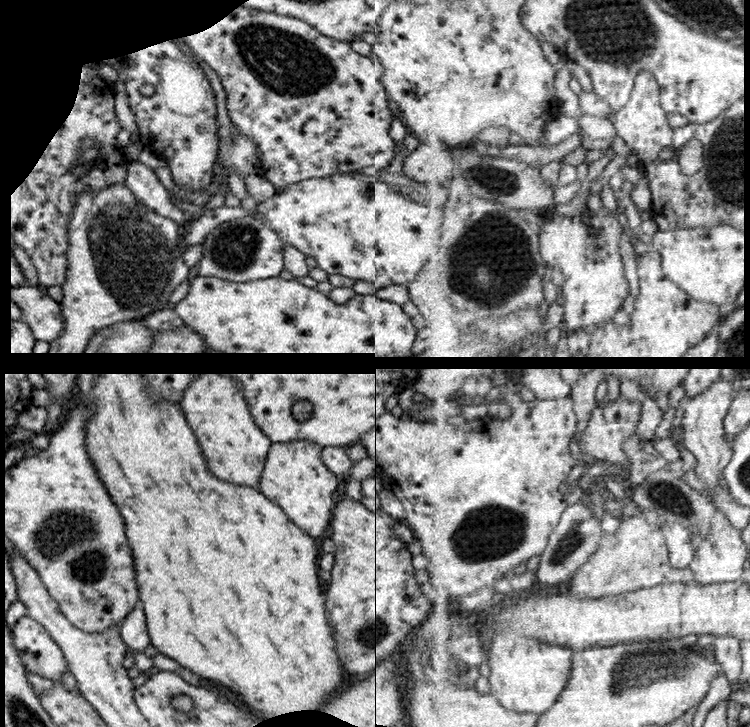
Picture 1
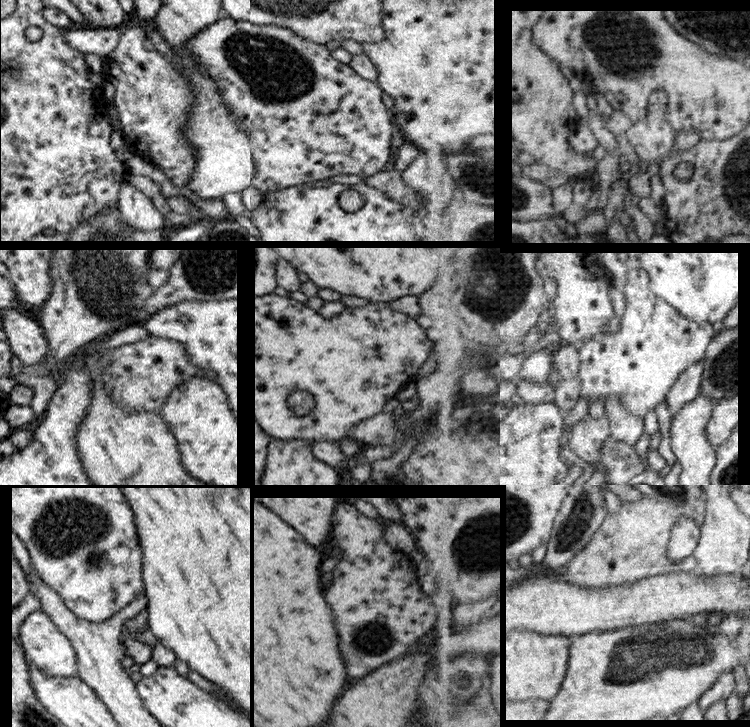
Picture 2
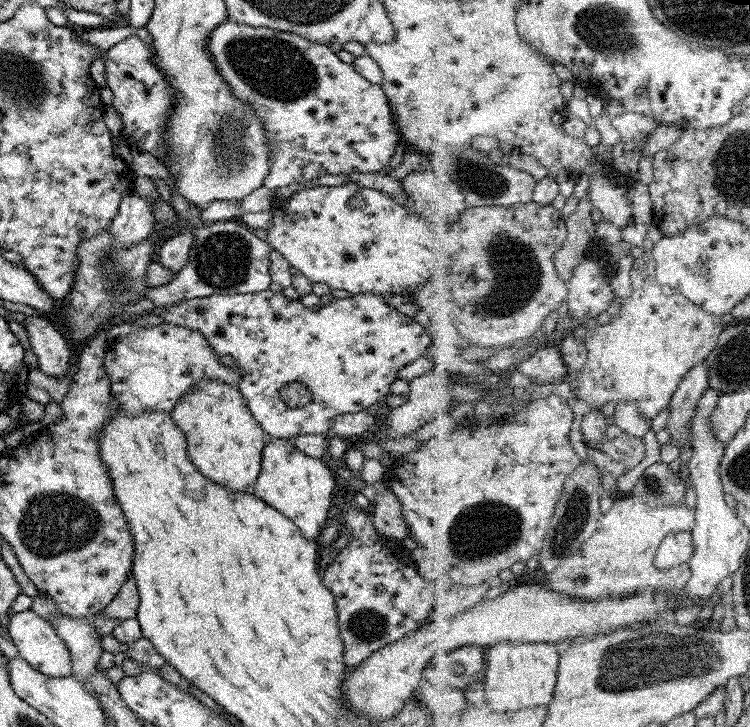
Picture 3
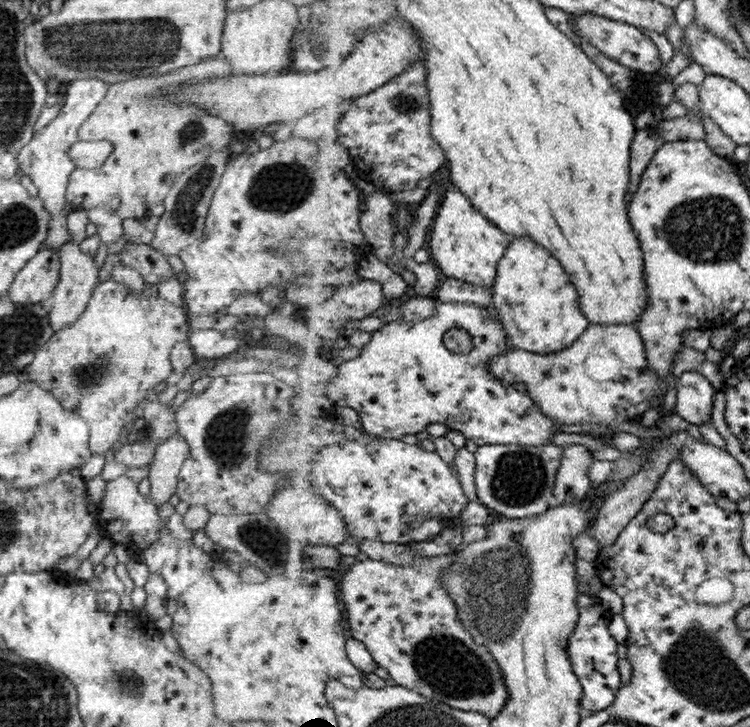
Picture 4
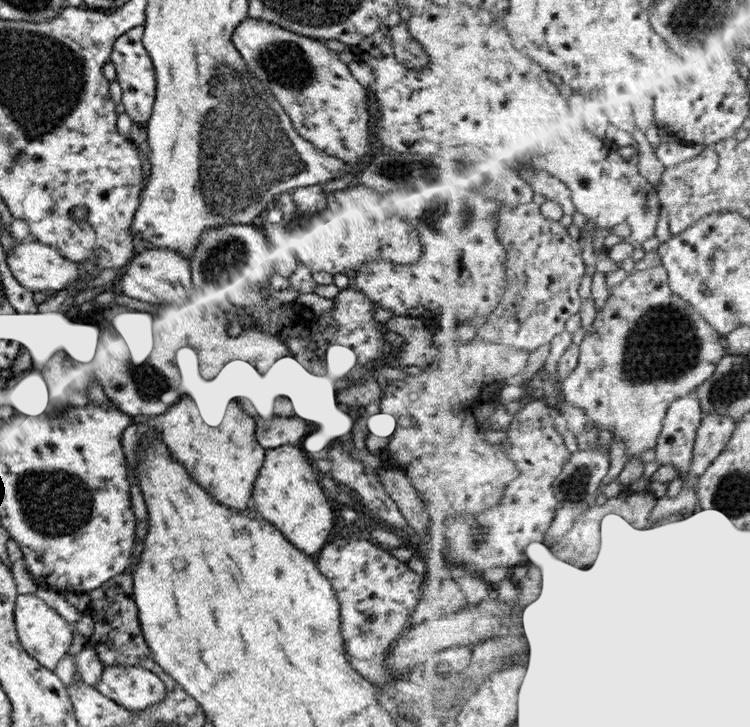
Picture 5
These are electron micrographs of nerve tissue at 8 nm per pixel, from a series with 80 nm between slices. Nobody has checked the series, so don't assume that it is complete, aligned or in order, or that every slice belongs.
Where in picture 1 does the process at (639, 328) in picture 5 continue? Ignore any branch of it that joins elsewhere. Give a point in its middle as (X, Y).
(667, 322)

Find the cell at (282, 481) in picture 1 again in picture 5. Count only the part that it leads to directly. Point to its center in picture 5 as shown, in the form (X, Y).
(289, 493)

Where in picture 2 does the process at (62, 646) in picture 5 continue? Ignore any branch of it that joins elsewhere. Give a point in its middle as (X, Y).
(48, 650)

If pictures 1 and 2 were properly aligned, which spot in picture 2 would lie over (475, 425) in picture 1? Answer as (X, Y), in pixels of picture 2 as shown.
(480, 425)

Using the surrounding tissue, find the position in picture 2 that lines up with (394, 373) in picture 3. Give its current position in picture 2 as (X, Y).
(399, 378)

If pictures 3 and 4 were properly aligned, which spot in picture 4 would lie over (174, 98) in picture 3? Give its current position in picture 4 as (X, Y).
(553, 645)

